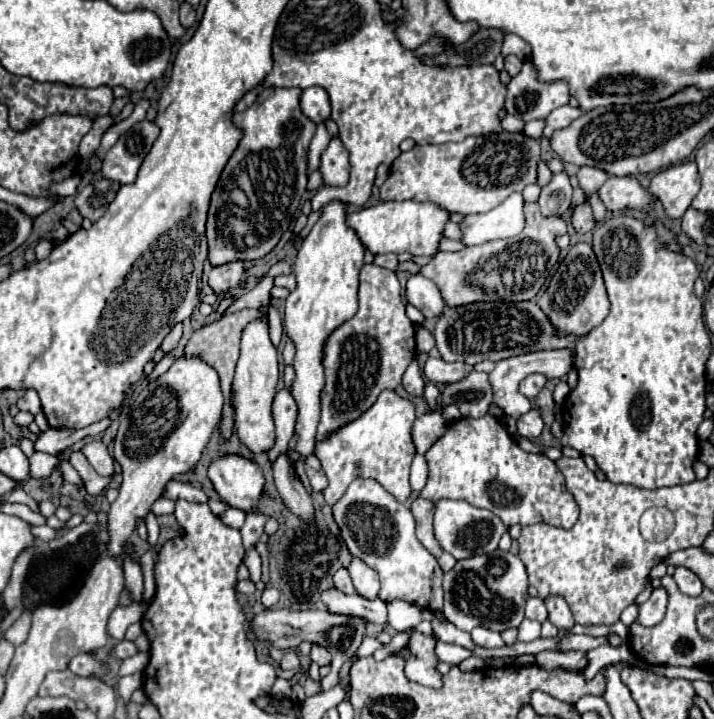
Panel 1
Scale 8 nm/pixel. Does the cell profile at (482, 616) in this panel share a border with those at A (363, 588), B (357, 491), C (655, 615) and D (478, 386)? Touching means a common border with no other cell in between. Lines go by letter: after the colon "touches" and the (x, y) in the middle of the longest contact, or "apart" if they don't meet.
A: apart
B: touches (442, 590)
C: apart
D: apart

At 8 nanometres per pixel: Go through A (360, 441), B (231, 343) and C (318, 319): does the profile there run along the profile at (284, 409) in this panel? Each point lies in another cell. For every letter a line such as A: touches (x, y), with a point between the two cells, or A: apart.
A: apart
B: apart
C: touches (296, 411)

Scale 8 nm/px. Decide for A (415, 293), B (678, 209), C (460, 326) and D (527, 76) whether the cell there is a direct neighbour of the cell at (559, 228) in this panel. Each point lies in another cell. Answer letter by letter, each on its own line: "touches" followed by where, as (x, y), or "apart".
A: touches (436, 286)
B: apart
C: touches (488, 301)
D: apart

